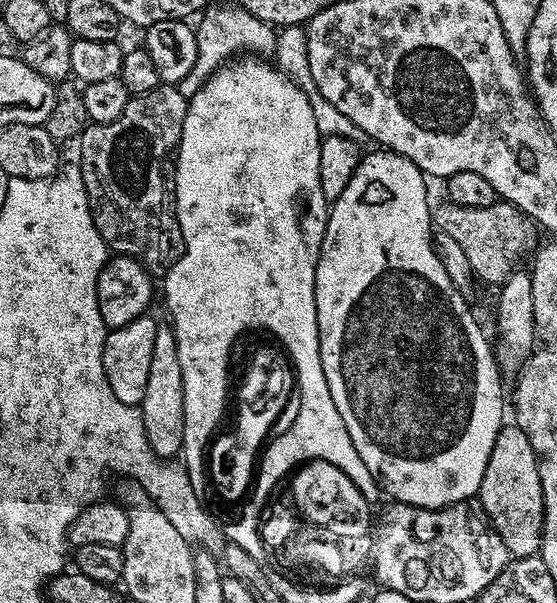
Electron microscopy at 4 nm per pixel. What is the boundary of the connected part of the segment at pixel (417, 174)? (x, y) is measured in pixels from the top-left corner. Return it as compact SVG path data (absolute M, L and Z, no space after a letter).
M375 150L379 152L371 152L360 159L357 170L353 174L353 178L349 178L349 186L345 186L341 198L337 198L330 205L327 213L327 229L325 230L325 238L323 245L319 251L319 261L317 262L317 270L315 271L315 301L317 302L317 326L319 327L319 353L321 354L321 366L325 370L325 382L329 382L329 394L333 394L333 402L337 406L337 414L341 414L341 422L345 422L345 430L349 430L349 438L353 438L353 446L357 450L357 454L361 458L361 462L365 462L371 479L377 482L380 489L387 491L391 495L392 501L401 504L412 504L418 508L446 508L449 504L456 504L462 500L470 500L476 495L483 481L485 474L485 466L489 462L489 454L493 450L493 442L497 438L500 428L504 427L503 420L503 383L504 377L499 371L499 364L495 361L495 353L493 351L492 341L487 341L487 336L483 333L481 325L475 321L475 316L471 313L471 308L467 305L468 297L459 291L453 281L448 265L441 260L435 253L435 247L432 242L433 235L433 208L429 203L427 205L427 184L425 173L415 165L409 158L405 158L401 154L390 150Z

